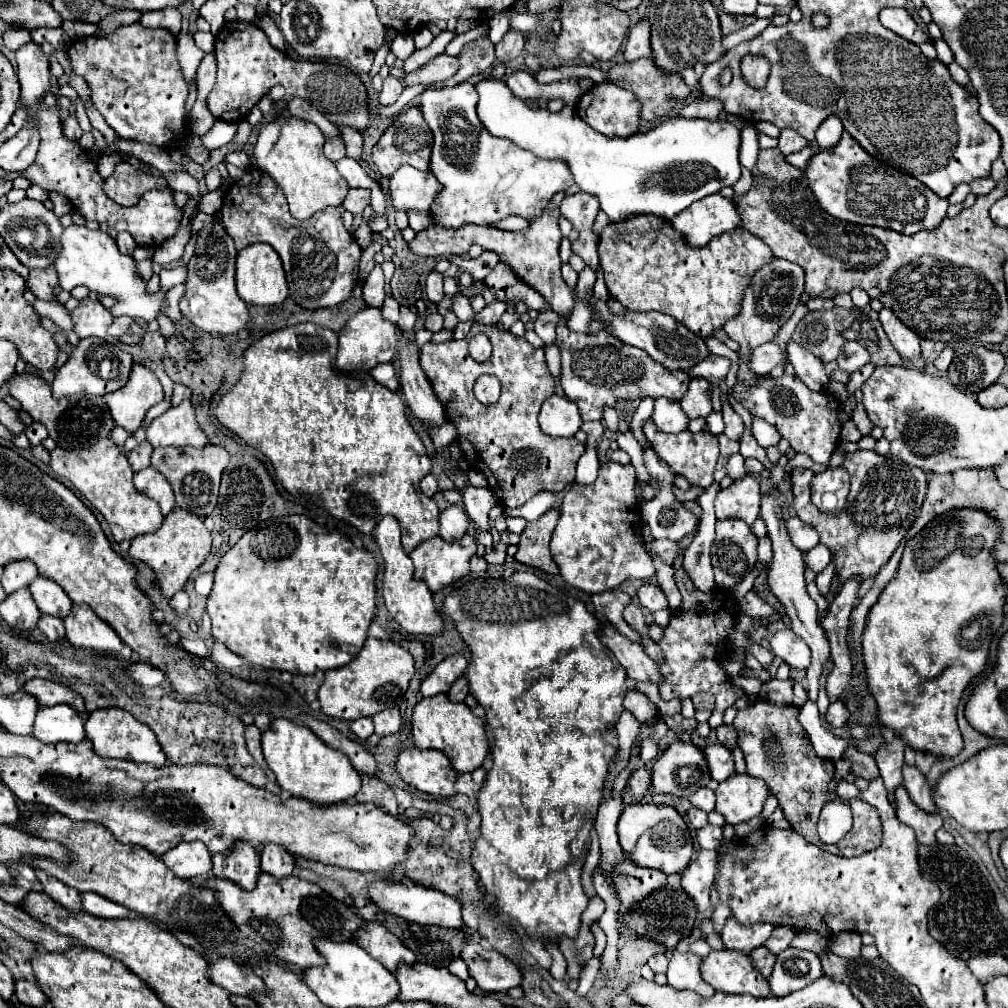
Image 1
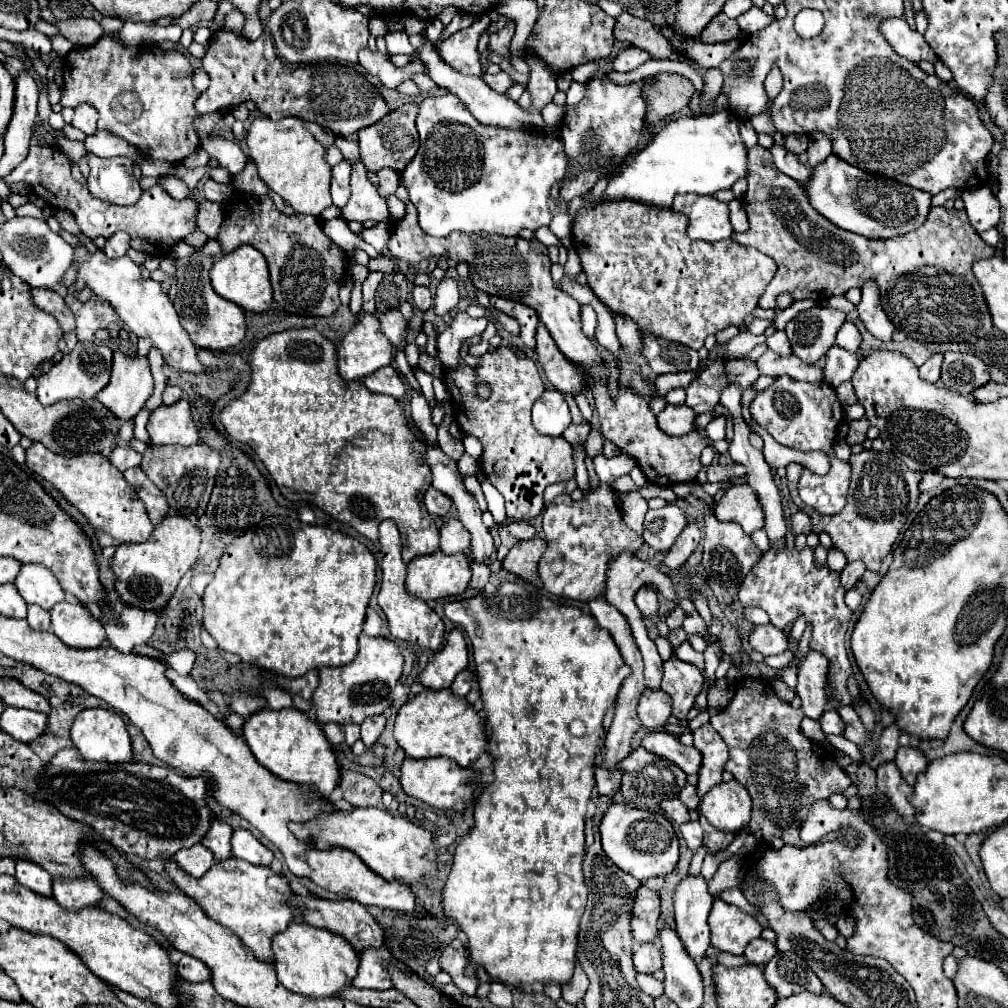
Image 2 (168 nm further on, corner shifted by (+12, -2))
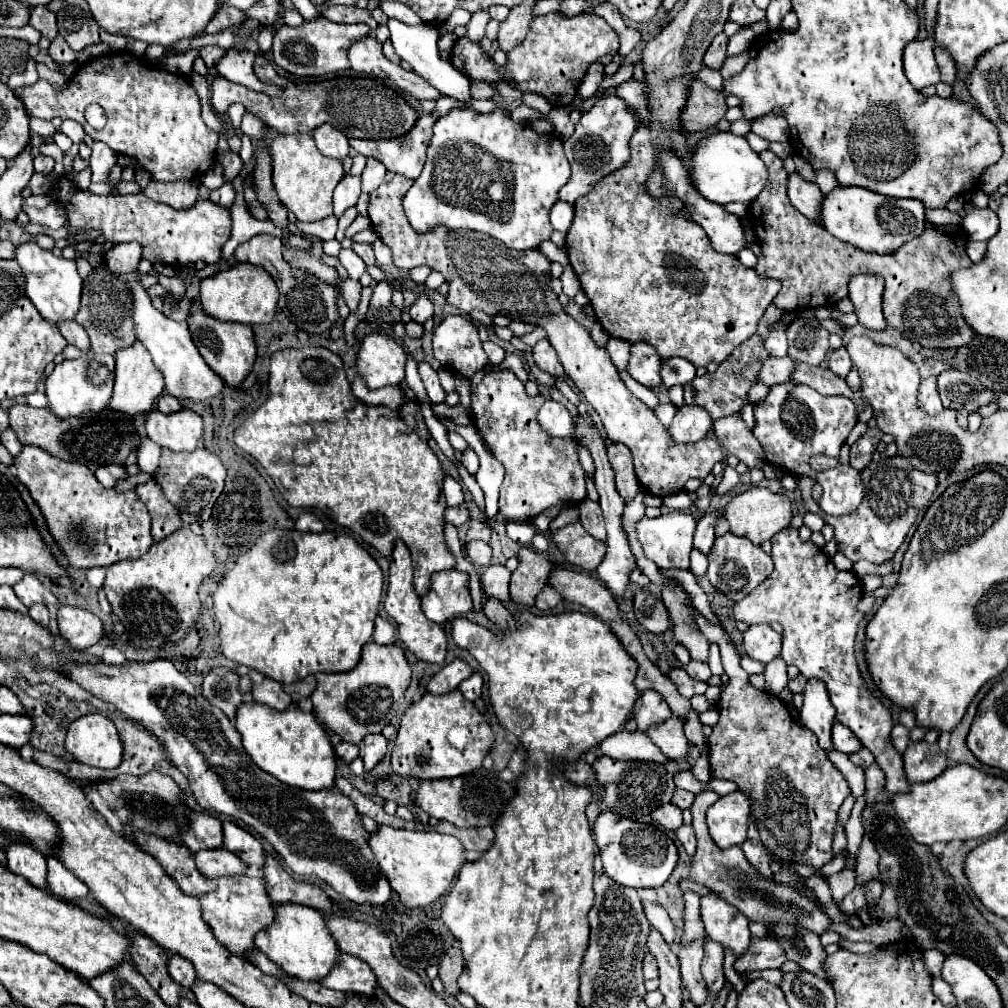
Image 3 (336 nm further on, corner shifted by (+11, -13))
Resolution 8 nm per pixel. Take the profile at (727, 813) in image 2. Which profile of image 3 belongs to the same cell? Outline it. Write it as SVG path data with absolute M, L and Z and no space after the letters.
M741 791L719 797L707 809L707 827L721 849L745 843L749 827L749 797Z

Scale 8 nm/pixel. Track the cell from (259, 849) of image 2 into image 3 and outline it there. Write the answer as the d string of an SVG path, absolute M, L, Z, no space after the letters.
M223 821L223 835L225 835L225 841L223 841L225 849L235 853L247 867L251 865L257 869L265 867L263 845L249 831L237 827L231 821Z

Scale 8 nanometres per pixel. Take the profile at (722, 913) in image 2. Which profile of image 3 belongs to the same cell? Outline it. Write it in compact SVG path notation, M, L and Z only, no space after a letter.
M711 893L701 897L701 915L705 923L705 933L723 949L733 951L735 957L741 957L749 949L751 921L745 919L741 911L729 907L729 903L721 901L717 895Z

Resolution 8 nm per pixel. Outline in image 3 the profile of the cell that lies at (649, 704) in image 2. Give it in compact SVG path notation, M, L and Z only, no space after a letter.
M671 715L669 721L659 723L657 727L649 727L649 739L669 757L669 759L681 759L687 755L689 749L689 741L683 733L683 725L679 721L679 717Z

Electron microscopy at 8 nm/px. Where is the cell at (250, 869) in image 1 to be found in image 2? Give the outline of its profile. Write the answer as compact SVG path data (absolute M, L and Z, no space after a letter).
M214 818L210 822L210 830L206 832L206 836L202 840L202 846L210 848L216 856L216 860L222 862L222 860L230 858L230 836L232 836L232 828L226 822Z

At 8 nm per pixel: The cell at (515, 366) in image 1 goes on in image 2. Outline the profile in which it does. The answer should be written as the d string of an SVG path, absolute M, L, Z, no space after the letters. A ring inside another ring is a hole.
M500 346L486 352L478 368L464 364L464 368L458 368L456 372L446 372L444 384L452 394L456 422L466 434L476 436L482 442L482 468L490 484L504 496L508 518L536 518L544 508L544 488L574 476L572 446L562 436L544 436L532 426L530 408L544 392L544 382L536 364L530 358L518 358L508 346ZM474 376L490 386L490 396L486 400L478 398Z

